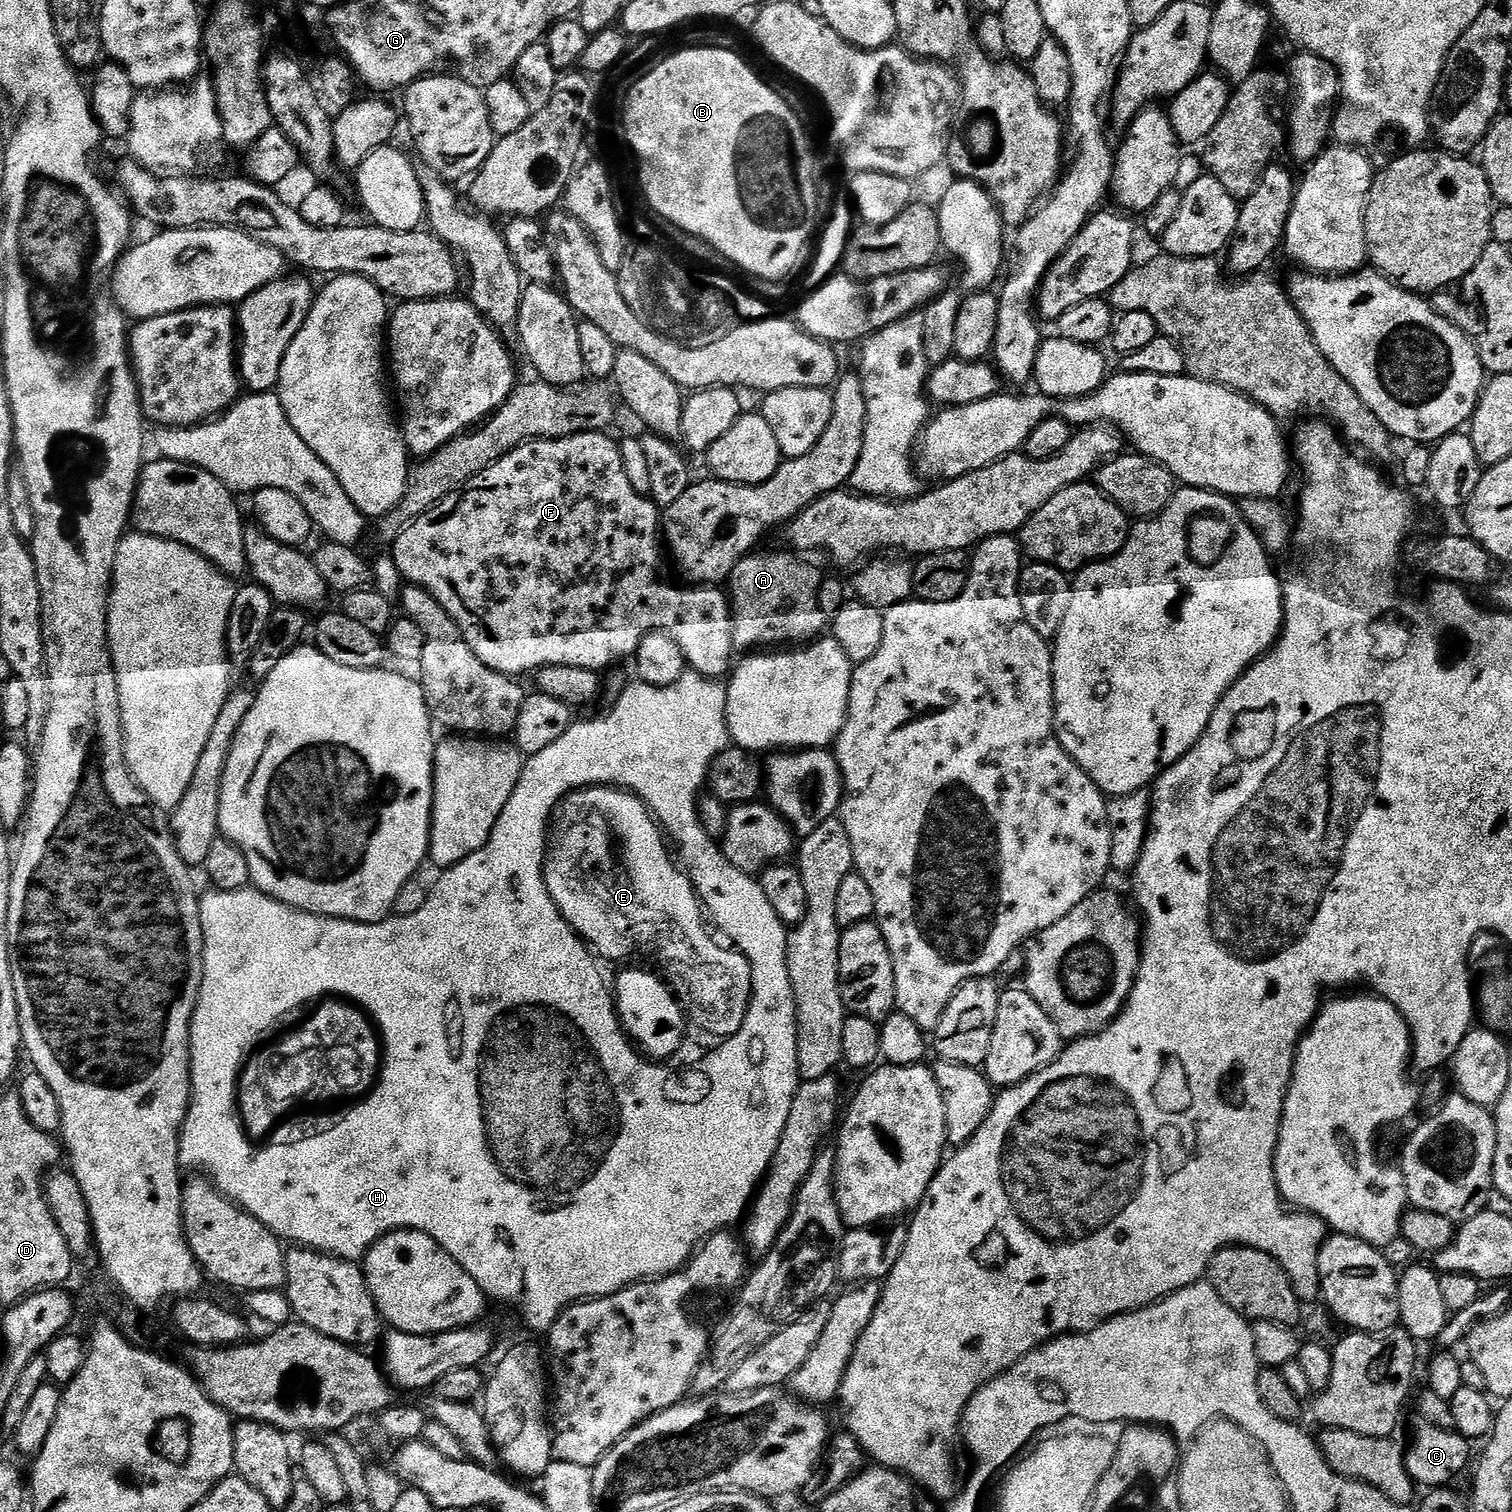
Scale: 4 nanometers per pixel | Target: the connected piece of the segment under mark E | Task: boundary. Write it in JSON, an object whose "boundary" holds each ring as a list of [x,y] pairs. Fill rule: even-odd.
{"boundary":[[[611,786],[573,790],[563,800],[562,810],[555,813],[550,824],[550,839],[544,853],[544,881],[548,887],[548,895],[555,902],[560,913],[567,913],[568,918],[572,920],[573,924],[576,924],[577,928],[580,928],[581,932],[584,932],[584,935],[589,936],[591,940],[595,940],[601,951],[613,956],[613,958],[628,956],[628,952],[648,952],[648,948],[640,948],[640,944],[636,944],[636,940],[668,940],[668,936],[672,936],[672,940],[680,940],[680,944],[676,944],[676,948],[680,948],[680,952],[668,952],[668,956],[672,956],[672,960],[668,960],[668,964],[672,968],[672,972],[684,972],[683,990],[696,990],[696,992],[682,992],[684,1000],[698,1000],[698,1002],[681,1002],[680,1005],[684,1007],[684,1010],[696,1010],[698,1022],[702,1026],[706,1026],[708,1030],[718,1032],[718,1034],[734,1032],[740,1026],[744,1006],[746,1006],[746,998],[748,998],[748,968],[745,967],[743,957],[721,952],[719,943],[715,939],[712,940],[711,934],[708,933],[709,925],[706,923],[706,916],[702,911],[700,898],[697,896],[696,890],[692,887],[687,875],[678,867],[677,861],[673,857],[673,861],[668,857],[667,847],[669,848],[669,845],[666,843],[665,833],[657,824],[656,817],[648,811],[648,807],[637,796]]]}

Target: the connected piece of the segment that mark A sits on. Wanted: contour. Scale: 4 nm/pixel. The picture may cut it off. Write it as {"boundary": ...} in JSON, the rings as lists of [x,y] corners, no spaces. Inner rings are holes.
{"boundary":[[[760,551],[744,556],[734,566],[732,579],[726,584],[732,605],[733,649],[772,650],[777,646],[804,646],[815,641],[826,628],[826,617],[818,606],[822,573],[795,551]]]}

